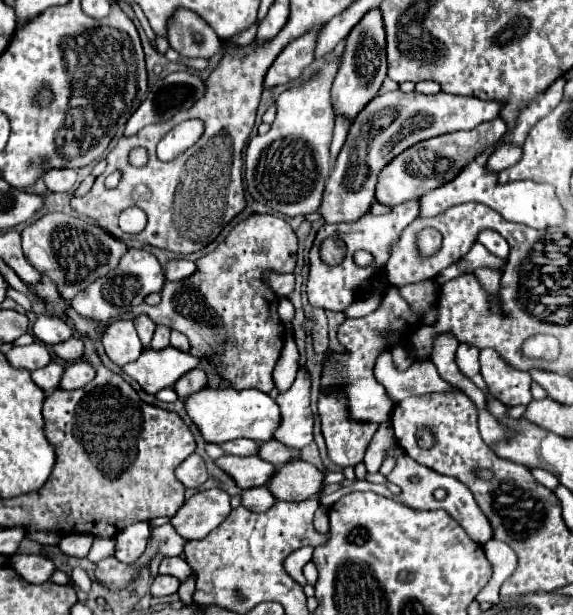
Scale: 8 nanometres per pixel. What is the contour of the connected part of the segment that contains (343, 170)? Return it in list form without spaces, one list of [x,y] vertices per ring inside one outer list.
[[[397,89],[391,93],[377,95],[363,109],[361,117],[357,117],[357,121],[353,121],[353,125],[349,127],[345,145],[335,161],[335,167],[323,193],[323,203],[319,209],[321,217],[327,223],[361,219],[373,205],[375,185],[381,169],[389,165],[399,153],[429,137],[473,129],[489,119],[499,117],[499,109],[501,103],[481,101],[471,95],[451,95],[445,91],[439,91],[435,95],[423,95],[417,91],[403,93]]]

